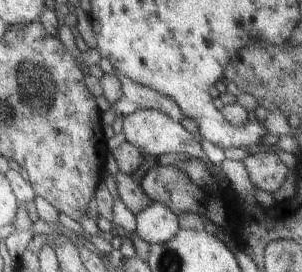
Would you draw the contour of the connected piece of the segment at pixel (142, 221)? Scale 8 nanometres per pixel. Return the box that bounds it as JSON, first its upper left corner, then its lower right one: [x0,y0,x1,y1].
[133,201,178,244]

